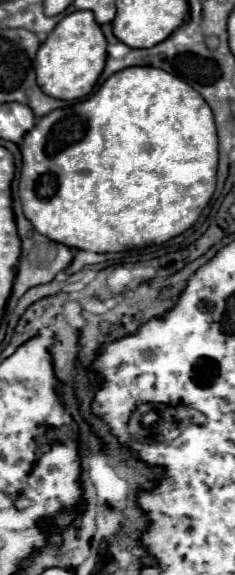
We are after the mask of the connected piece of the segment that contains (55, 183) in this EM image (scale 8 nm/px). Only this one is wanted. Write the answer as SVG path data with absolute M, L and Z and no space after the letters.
M134 66L124 68L116 74L112 74L94 94L88 98L60 108L52 110L50 114L42 116L34 130L26 134L22 146L22 170L20 170L20 182L18 182L18 194L22 200L22 208L26 218L32 222L32 226L46 234L50 240L60 242L70 248L88 250L88 252L124 252L124 250L136 250L146 248L150 244L164 244L174 236L180 236L186 232L202 214L206 204L210 202L214 190L216 190L216 166L218 166L218 138L216 138L216 126L210 106L204 102L204 98L184 80L152 66Z

